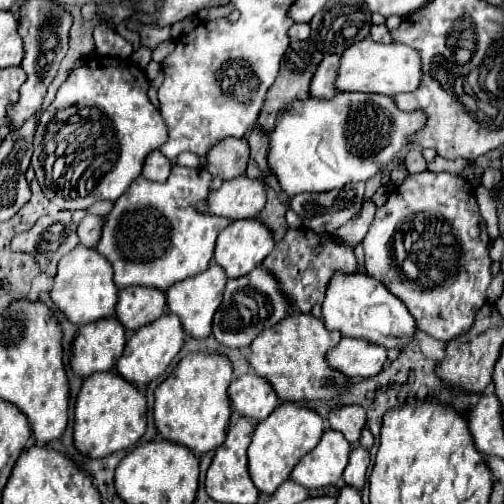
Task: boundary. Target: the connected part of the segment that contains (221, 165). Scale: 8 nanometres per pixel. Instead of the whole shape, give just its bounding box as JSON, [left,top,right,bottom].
[208,138,250,180]

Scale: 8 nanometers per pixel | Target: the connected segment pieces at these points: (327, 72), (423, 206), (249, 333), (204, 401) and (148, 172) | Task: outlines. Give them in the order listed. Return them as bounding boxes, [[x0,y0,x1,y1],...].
[[310,56,340,98],[362,170,492,342],[212,266,292,348],[154,352,232,454],[142,150,172,182]]

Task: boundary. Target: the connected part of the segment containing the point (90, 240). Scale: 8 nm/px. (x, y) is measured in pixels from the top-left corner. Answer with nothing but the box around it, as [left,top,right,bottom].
[78,214,104,246]

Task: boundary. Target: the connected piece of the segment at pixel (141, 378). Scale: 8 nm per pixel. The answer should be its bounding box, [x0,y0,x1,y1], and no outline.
[116,312,184,386]

